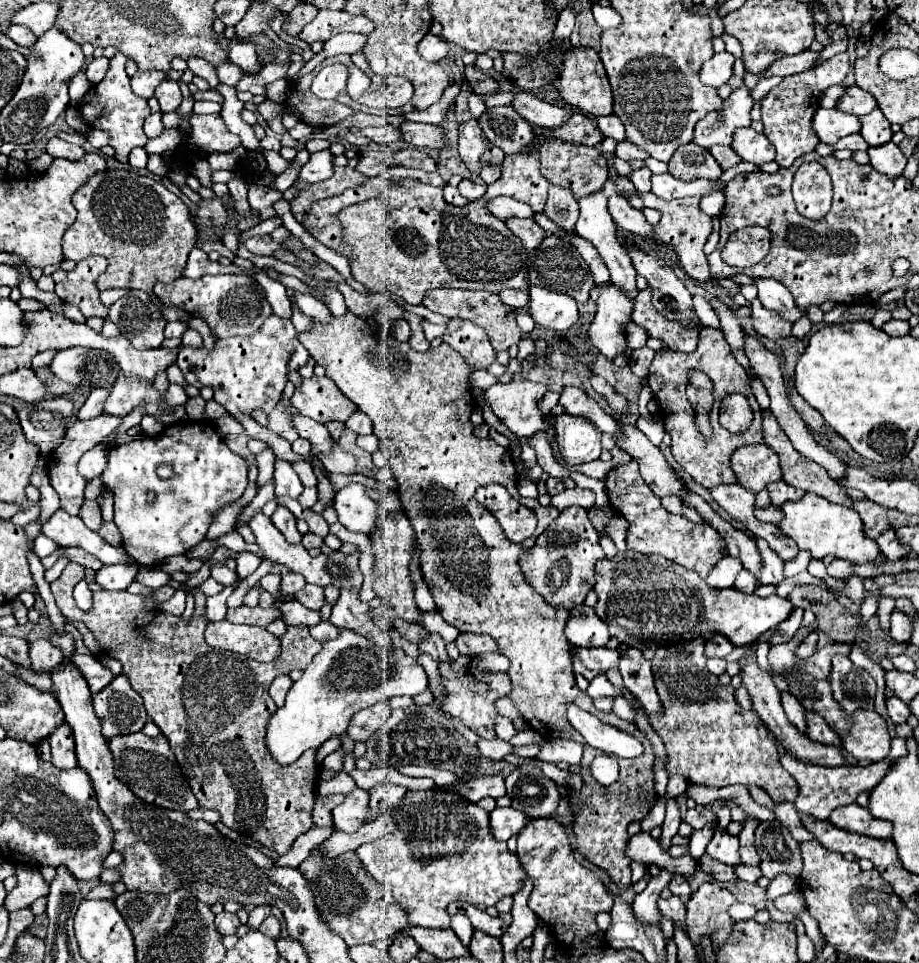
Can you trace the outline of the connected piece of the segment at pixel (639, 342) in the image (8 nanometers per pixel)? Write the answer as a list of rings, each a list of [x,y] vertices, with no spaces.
[[[630,323],[630,325],[626,327],[626,335],[628,335],[628,347],[630,347],[630,349],[640,349],[640,347],[646,345],[648,335],[646,335],[646,331],[644,331],[642,327]]]

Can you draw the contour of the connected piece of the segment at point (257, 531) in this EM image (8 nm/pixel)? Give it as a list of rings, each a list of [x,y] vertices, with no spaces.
[[[262,509],[254,513],[254,517],[250,519],[248,525],[250,525],[250,529],[252,529],[254,537],[256,537],[256,543],[260,545],[260,549],[264,551],[264,555],[266,555],[268,559],[272,559],[272,561],[276,561],[276,563],[282,563],[282,565],[286,565],[288,569],[292,569],[292,571],[304,575],[304,579],[306,579],[308,583],[314,583],[314,585],[320,585],[320,587],[332,583],[332,585],[336,585],[336,587],[340,587],[340,589],[360,589],[360,585],[362,585],[362,573],[360,573],[360,569],[358,569],[358,555],[360,555],[360,553],[344,555],[344,553],[340,553],[340,551],[334,551],[334,553],[330,553],[330,555],[322,555],[322,553],[320,553],[320,555],[312,557],[312,555],[302,547],[302,543],[288,543],[288,541],[284,541],[282,533],[272,525],[270,517],[266,517],[266,515],[262,513]]]

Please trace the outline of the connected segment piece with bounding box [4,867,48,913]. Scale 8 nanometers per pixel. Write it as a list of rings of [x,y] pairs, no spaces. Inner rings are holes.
[[[20,867],[16,875],[18,875],[18,885],[6,895],[6,901],[4,901],[4,907],[10,913],[30,907],[38,897],[48,895],[48,885],[44,883],[36,867]]]

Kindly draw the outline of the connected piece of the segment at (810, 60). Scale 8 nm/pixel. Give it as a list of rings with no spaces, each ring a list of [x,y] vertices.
[[[802,51],[796,55],[784,55],[780,57],[780,61],[774,61],[774,65],[770,65],[770,69],[766,69],[766,73],[760,73],[760,77],[774,77],[774,75],[794,75],[794,73],[802,73],[808,71],[814,63],[816,63],[818,55],[812,51]]]

